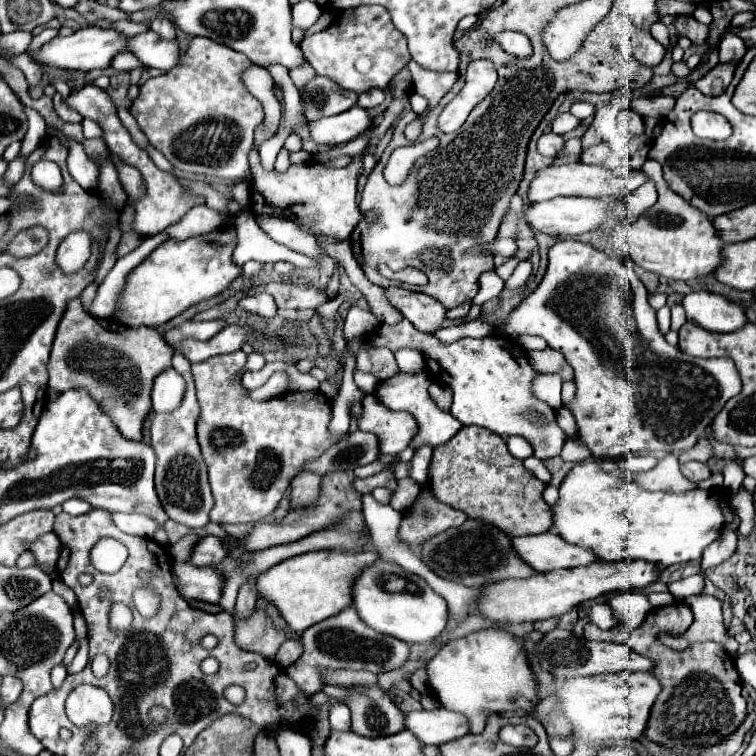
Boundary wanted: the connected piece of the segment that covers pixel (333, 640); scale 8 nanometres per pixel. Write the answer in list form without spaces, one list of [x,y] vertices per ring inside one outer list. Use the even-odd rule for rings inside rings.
[[[352,606],[342,610],[338,616],[334,614],[332,618],[326,618],[308,630],[302,632],[302,642],[304,642],[304,654],[286,670],[286,674],[300,686],[300,690],[306,696],[314,696],[316,692],[322,690],[322,678],[320,670],[324,668],[352,668],[352,670],[370,670],[374,674],[388,672],[394,668],[400,668],[406,658],[408,658],[408,644],[392,638],[378,634],[376,630],[368,628],[356,614]]]

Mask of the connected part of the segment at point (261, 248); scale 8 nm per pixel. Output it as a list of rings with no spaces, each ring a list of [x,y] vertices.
[[[244,210],[238,216],[236,222],[236,230],[240,230],[236,248],[232,252],[232,262],[236,266],[242,266],[248,260],[258,260],[258,262],[278,262],[278,260],[286,260],[292,262],[298,268],[310,268],[316,266],[316,262],[304,254],[298,254],[278,242],[274,242],[272,238],[268,238],[254,222],[254,214],[250,210]]]

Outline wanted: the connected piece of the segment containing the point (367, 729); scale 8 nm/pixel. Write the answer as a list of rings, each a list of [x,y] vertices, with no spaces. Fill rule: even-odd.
[[[350,686],[342,702],[352,712],[352,730],[360,736],[390,736],[404,730],[404,714],[378,686]]]

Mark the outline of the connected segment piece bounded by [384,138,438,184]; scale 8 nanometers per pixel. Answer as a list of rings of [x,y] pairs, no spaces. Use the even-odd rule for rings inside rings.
[[[428,138],[424,142],[416,142],[416,144],[410,144],[410,146],[402,146],[402,148],[396,148],[386,164],[386,170],[384,170],[384,176],[390,184],[400,184],[404,182],[404,178],[408,176],[412,164],[416,162],[416,158],[420,158],[426,155],[426,152],[434,150],[438,146],[438,138]]]

